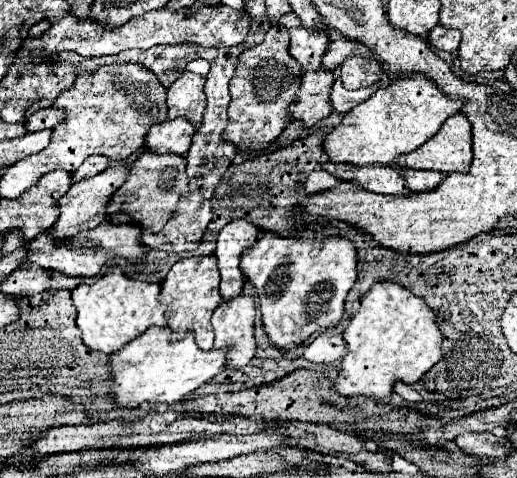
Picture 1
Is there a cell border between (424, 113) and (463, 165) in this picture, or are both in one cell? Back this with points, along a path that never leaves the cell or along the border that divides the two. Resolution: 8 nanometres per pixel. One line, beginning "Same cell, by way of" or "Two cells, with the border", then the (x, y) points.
Two cells, with the border (396, 164), (397, 157), (423, 146), (432, 136), (438, 133), (442, 124), (450, 116), (462, 111)

